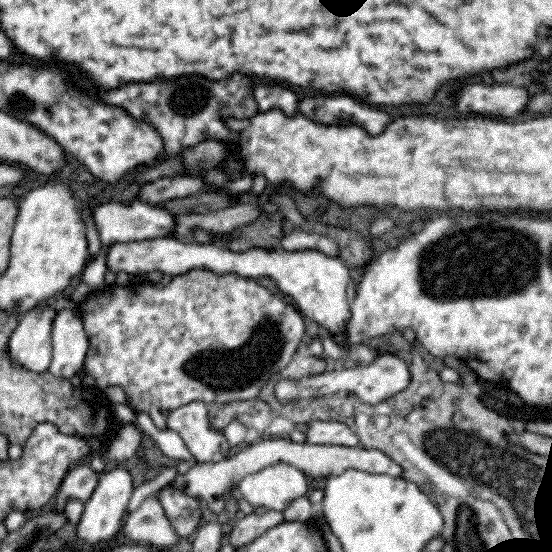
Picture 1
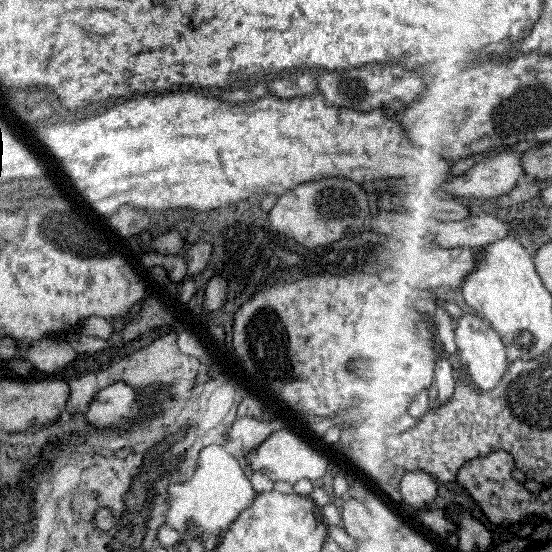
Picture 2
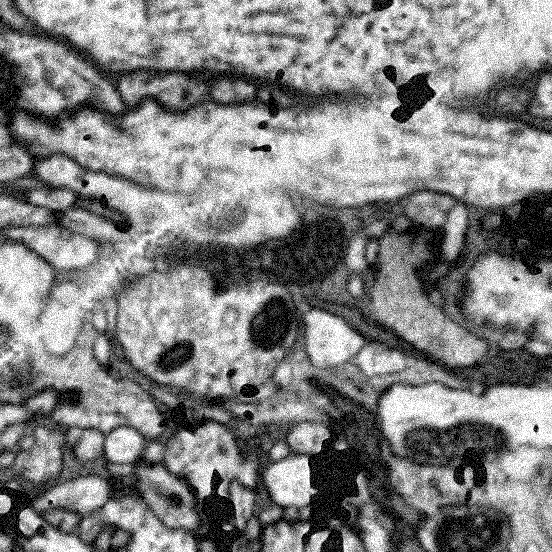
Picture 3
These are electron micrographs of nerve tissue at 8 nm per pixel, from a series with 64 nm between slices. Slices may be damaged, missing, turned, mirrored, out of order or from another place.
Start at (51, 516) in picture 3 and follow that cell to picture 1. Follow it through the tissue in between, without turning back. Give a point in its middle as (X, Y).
(80, 483)

